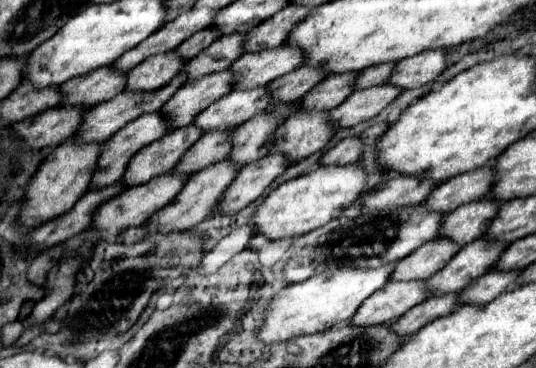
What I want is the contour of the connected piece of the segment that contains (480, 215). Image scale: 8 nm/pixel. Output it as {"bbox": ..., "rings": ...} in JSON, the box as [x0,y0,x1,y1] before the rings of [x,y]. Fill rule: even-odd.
{"bbox":[440,198,500,246],"rings":[[[492,198],[464,204],[444,216],[444,228],[440,228],[440,236],[446,240],[456,240],[456,244],[464,246],[486,232],[498,208],[500,202],[494,202]]]}

